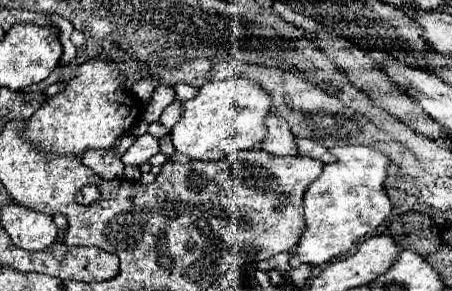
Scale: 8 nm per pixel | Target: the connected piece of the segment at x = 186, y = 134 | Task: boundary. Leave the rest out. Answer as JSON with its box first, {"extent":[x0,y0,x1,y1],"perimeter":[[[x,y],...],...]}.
{"extent":[171,75,271,161],"perimeter":[[[235,75],[235,77],[231,77],[231,79],[225,79],[225,81],[211,81],[211,83],[205,83],[203,87],[199,87],[199,93],[197,93],[193,99],[189,99],[189,101],[185,101],[185,103],[183,103],[181,117],[179,117],[177,125],[171,129],[173,147],[175,147],[175,151],[177,151],[177,153],[181,153],[181,155],[189,157],[189,159],[191,159],[190,161],[194,161],[195,159],[207,159],[198,161],[219,161],[215,159],[223,159],[223,157],[225,157],[225,155],[229,155],[229,153],[237,153],[237,151],[255,151],[243,149],[251,149],[255,143],[261,143],[261,141],[263,141],[263,137],[265,137],[265,125],[263,125],[263,119],[265,119],[265,115],[269,113],[269,105],[271,105],[271,103],[269,103],[267,93],[263,93],[263,89],[259,89],[259,85],[251,83],[249,79],[245,79],[245,77],[241,77],[241,75]]]}

